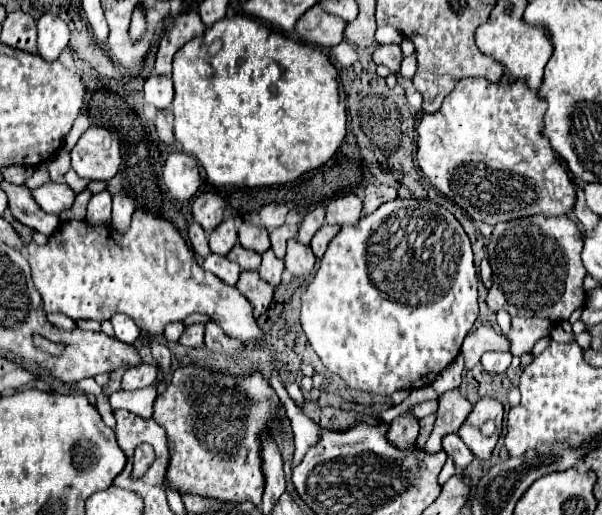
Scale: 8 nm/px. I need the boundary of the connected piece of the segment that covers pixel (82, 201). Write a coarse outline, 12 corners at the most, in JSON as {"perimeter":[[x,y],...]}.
{"perimeter":[[90,191],[76,195],[72,207],[60,213],[62,221],[84,219]]}

